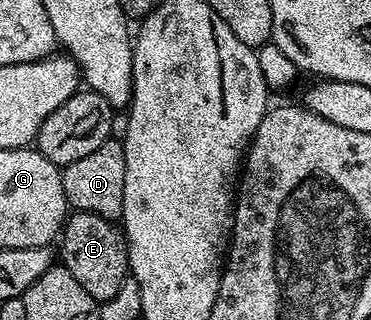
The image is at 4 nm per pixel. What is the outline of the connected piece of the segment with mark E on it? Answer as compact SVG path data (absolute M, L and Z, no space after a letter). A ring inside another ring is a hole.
M74 212L67 215L60 233L61 267L66 268L92 294L96 301L107 300L120 290L120 286L128 279L130 256L126 253L126 237L123 229L113 220L105 220L96 214Z

